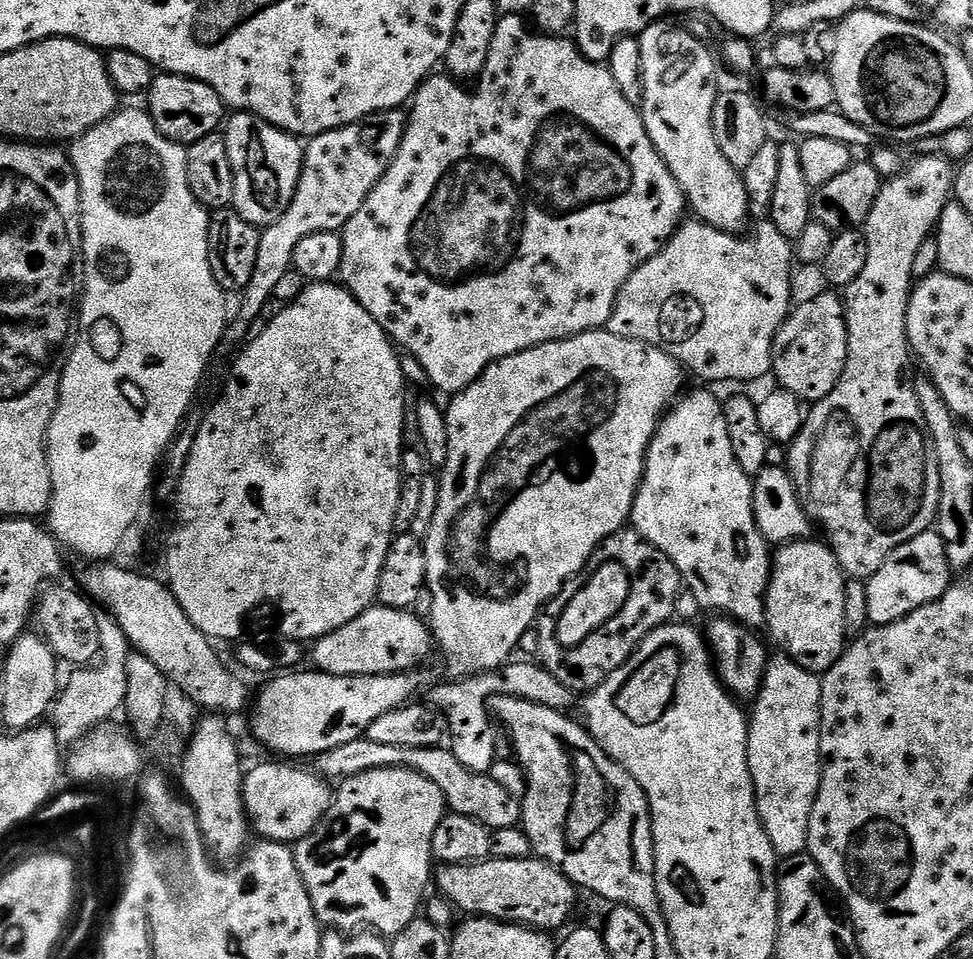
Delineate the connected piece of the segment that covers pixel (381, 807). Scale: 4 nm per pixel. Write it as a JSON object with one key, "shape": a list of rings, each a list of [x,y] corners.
{"shape":[[[383,768],[382,770],[370,770],[361,776],[355,776],[349,780],[343,781],[338,788],[338,799],[334,804],[334,817],[336,821],[332,824],[332,833],[317,846],[312,852],[311,839],[299,841],[295,845],[294,851],[296,861],[298,862],[300,873],[304,878],[304,885],[312,898],[312,905],[316,910],[316,916],[319,917],[321,925],[332,928],[356,928],[352,930],[371,930],[385,938],[397,936],[406,926],[410,926],[421,915],[422,905],[426,900],[426,893],[434,880],[434,855],[433,844],[435,834],[439,826],[443,823],[446,815],[446,801],[442,790],[422,774],[418,774],[409,768]]]}

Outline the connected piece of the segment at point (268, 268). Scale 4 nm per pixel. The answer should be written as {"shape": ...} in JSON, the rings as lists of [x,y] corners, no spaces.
{"shape":[[[403,111],[379,112],[366,122],[347,124],[344,128],[323,132],[307,141],[304,150],[304,169],[298,190],[282,218],[269,224],[260,234],[258,262],[254,278],[242,293],[244,305],[240,308],[240,324],[248,328],[260,316],[260,311],[272,300],[280,283],[293,271],[294,250],[302,238],[319,232],[340,232],[362,210],[366,198],[392,165],[404,140],[406,116]]]}

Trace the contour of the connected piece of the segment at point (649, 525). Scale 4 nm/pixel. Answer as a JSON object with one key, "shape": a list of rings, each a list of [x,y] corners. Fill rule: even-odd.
{"shape":[[[692,392],[681,395],[679,399],[671,405],[670,411],[660,422],[660,427],[656,430],[656,437],[652,439],[651,446],[648,447],[648,458],[644,470],[644,479],[640,481],[640,490],[636,494],[636,501],[632,507],[630,524],[641,536],[652,543],[662,554],[666,554],[672,560],[674,566],[678,566],[681,577],[685,581],[692,583],[692,592],[696,595],[696,600],[704,608],[713,608],[716,614],[723,614],[731,618],[738,624],[743,624],[746,628],[760,630],[766,624],[766,609],[768,606],[768,581],[772,579],[772,557],[770,545],[760,532],[760,527],[754,514],[754,490],[752,489],[753,477],[742,470],[738,464],[738,458],[734,458],[734,446],[730,442],[730,430],[727,426],[724,404],[712,392]]]}

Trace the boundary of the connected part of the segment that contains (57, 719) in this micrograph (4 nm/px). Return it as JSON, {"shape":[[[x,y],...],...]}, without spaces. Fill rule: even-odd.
{"shape":[[[98,615],[98,630],[100,631],[100,646],[98,656],[104,659],[104,664],[93,663],[91,666],[80,666],[68,680],[68,685],[59,689],[56,703],[50,712],[50,720],[56,729],[56,736],[61,745],[79,745],[89,732],[101,727],[116,711],[126,705],[128,693],[128,658],[130,645],[122,626],[113,616]]]}

